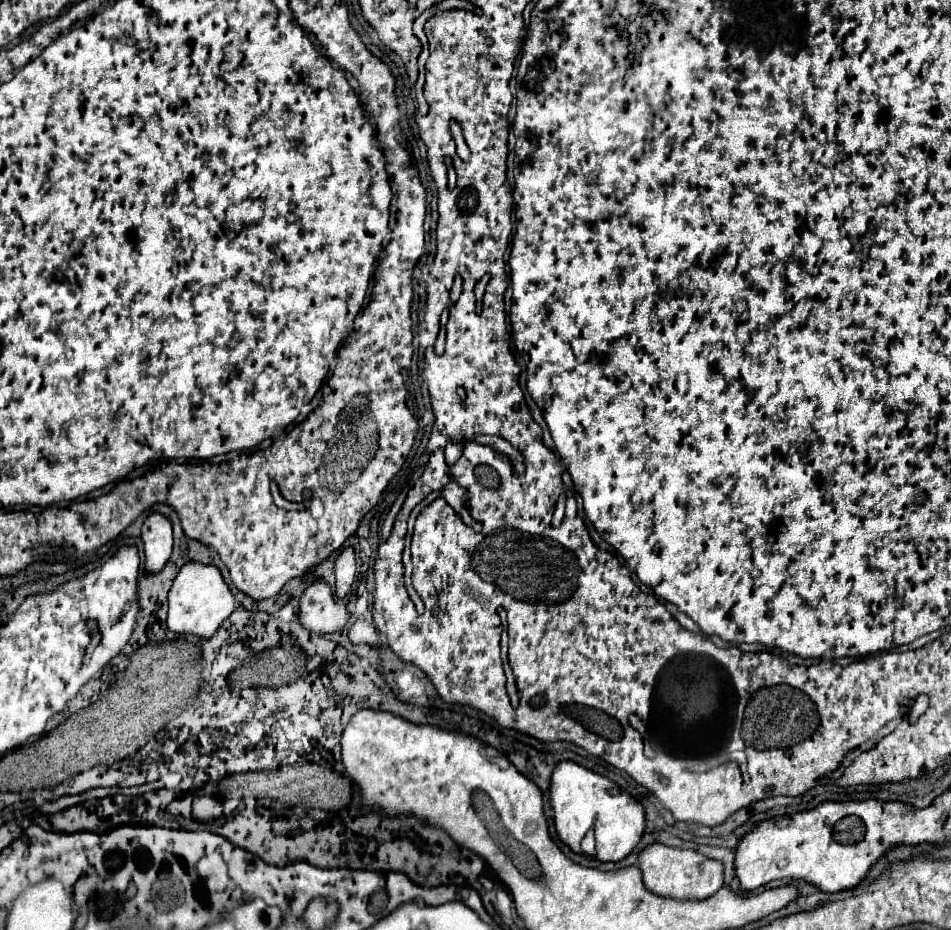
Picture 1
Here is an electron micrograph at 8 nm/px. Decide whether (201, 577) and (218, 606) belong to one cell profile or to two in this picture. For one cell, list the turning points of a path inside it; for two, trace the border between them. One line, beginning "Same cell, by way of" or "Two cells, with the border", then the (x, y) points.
Same cell, by way of (210, 592)

